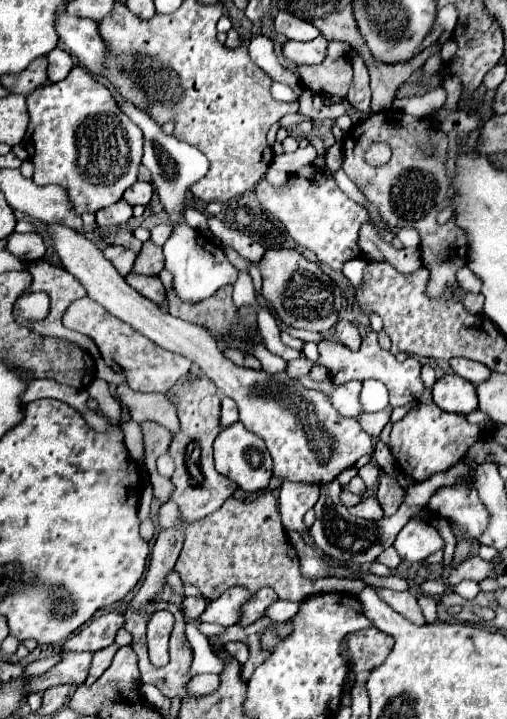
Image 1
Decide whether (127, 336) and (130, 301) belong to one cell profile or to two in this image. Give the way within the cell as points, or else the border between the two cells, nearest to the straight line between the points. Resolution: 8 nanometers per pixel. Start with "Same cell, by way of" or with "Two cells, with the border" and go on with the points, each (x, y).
Two cells, with the border (87, 295), (114, 316), (127, 322), (132, 328), (146, 336), (146, 338), (158, 344), (158, 346), (179, 354)

